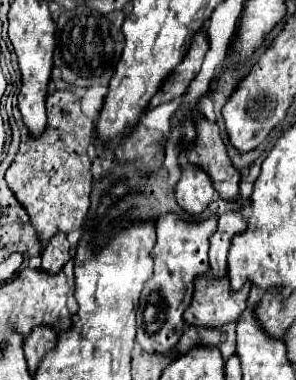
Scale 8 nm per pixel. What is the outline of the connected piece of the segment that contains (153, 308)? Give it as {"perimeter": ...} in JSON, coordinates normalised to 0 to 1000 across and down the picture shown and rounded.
{"perimeter":[[[568,561],[527,582],[527,645],[507,661],[520,724],[473,776],[473,808],[459,824],[459,903],[493,929],[568,929],[608,897],[622,861],[615,829],[649,792],[655,734],[709,713],[703,650],[723,608],[730,576],[703,576],[689,587],[628,587]]]}

